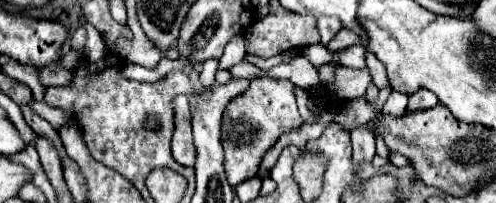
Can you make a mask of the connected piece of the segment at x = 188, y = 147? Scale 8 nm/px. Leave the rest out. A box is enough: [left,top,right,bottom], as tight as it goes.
[172,94,196,166]

